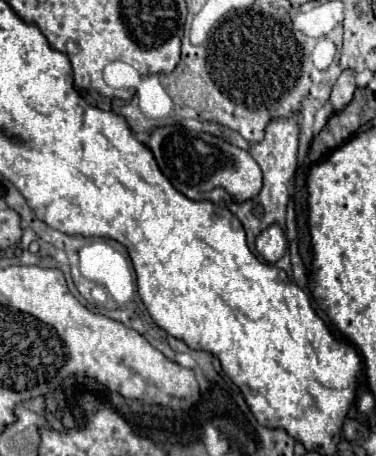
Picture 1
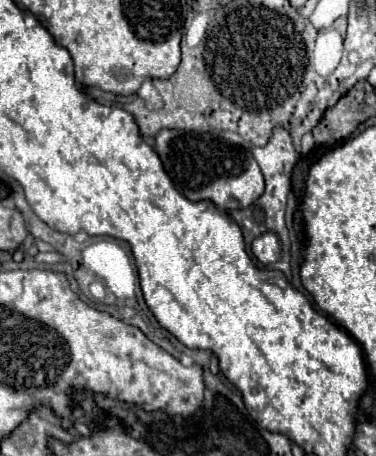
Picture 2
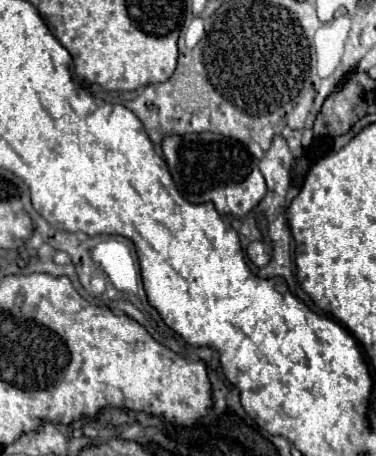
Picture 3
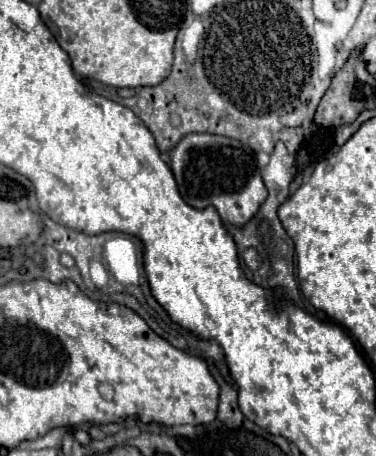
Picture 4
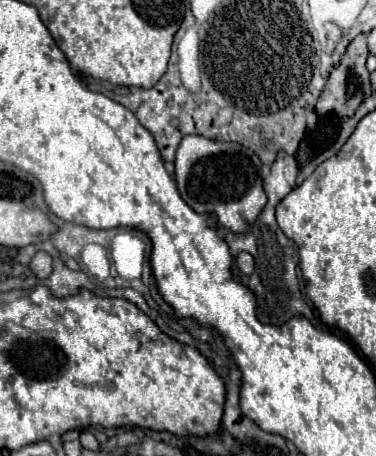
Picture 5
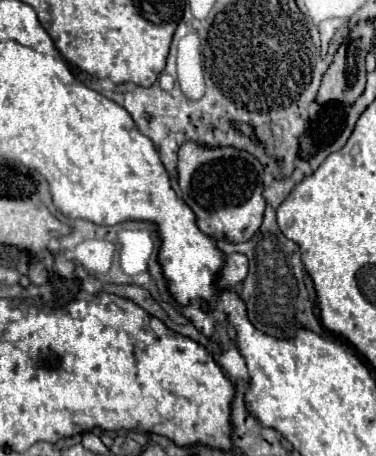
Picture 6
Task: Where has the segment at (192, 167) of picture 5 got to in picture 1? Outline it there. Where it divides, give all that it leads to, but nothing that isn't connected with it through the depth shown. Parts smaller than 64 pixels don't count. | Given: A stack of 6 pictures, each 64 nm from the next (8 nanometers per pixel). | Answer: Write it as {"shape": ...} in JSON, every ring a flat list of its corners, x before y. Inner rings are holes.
{"shape":[[162,126,150,134,146,146,152,150,160,170,168,176,172,186,190,200,210,200,214,204,242,204,244,200,258,196,262,188,262,172,256,160,252,160,250,152,218,136,186,130,182,126]]}

